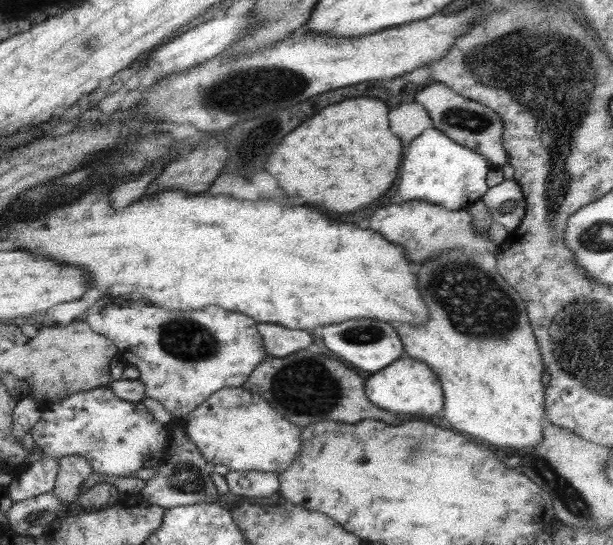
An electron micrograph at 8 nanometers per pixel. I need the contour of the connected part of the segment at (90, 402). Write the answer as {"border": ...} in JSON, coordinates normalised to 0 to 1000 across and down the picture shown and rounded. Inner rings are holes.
{"border":[[[178,705],[73,743],[62,774],[47,785],[47,793],[55,817],[69,826],[69,839],[95,846],[108,837],[134,837],[144,844],[152,866],[176,873],[214,875],[223,862],[254,859],[272,831],[274,818],[274,793],[268,780],[254,774],[230,738],[214,739],[192,732]]]}

